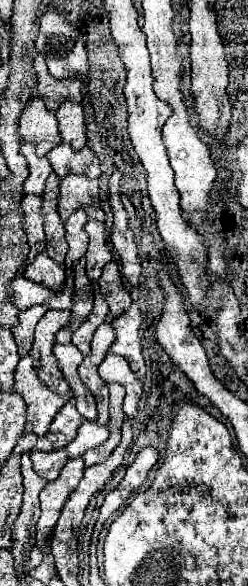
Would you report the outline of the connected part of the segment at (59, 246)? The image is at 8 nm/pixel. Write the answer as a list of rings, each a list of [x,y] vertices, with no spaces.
[[[51,174],[45,184],[43,192],[43,224],[45,224],[45,252],[49,254],[51,260],[63,264],[65,254],[67,254],[67,242],[65,242],[65,230],[63,222],[57,214],[57,196],[59,196],[59,178]]]

